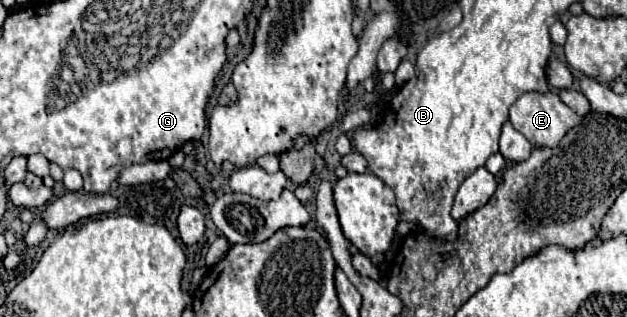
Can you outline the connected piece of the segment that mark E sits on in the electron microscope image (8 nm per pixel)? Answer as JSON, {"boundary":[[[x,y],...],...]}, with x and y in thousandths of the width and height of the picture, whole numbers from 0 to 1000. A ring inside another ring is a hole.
{"boundary":[[[887,287],[877,293],[836,293],[817,338],[813,338],[813,388],[820,394],[823,413],[829,413],[852,464],[855,457],[871,457],[884,464],[896,445],[896,432],[928,382],[906,331],[896,325]]]}

